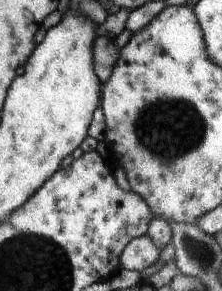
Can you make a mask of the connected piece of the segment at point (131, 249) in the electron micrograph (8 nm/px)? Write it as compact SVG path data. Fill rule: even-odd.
M148 235L132 239L120 255L120 268L140 272L159 261L161 250Z

